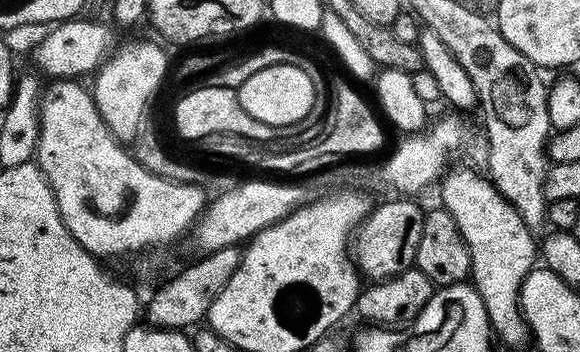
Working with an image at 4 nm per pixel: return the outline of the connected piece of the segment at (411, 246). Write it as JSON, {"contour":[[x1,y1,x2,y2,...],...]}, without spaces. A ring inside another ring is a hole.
{"contour":[[396,197,394,201,377,204,356,228,352,238,352,256,363,278,371,282,385,281,415,262,426,213,410,199,413,198]]}

